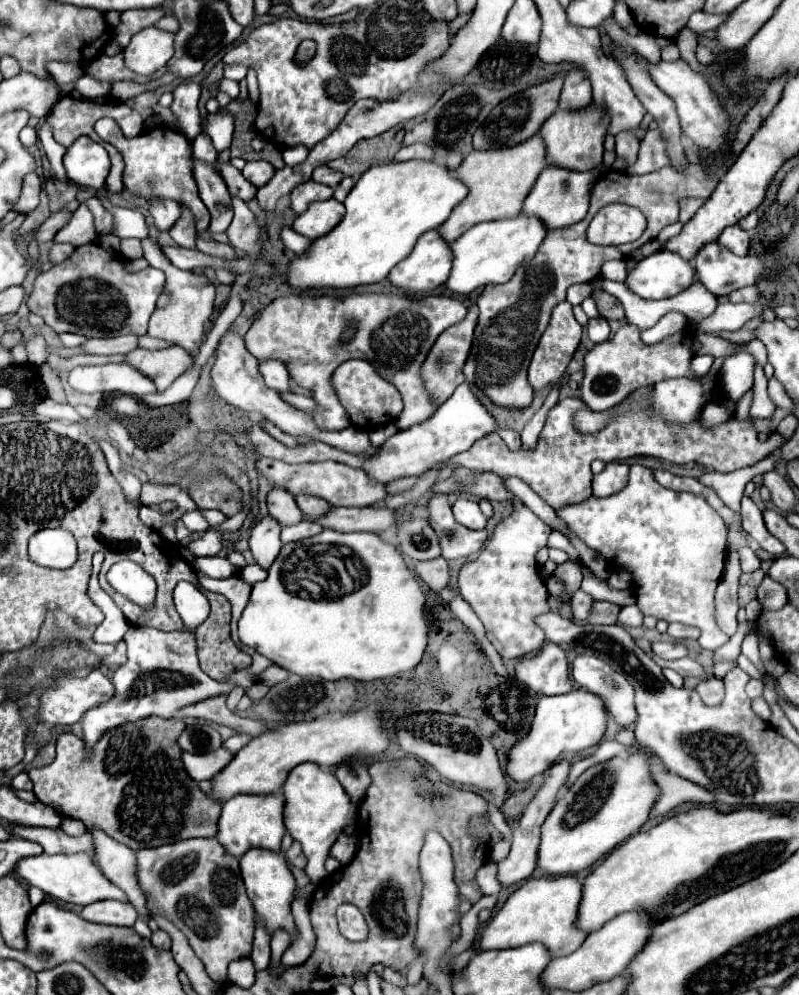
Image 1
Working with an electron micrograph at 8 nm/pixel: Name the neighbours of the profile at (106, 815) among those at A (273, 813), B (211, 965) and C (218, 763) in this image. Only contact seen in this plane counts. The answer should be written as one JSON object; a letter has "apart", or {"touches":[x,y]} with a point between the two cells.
{"A":{"touches":[218,819]},"B":{"touches":[176,841]},"C":{"touches":[186,769]}}

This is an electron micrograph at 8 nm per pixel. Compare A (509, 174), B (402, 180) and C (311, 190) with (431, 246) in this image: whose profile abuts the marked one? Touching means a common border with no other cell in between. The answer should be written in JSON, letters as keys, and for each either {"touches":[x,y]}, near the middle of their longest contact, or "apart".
{"A":{"touches":[442,236]},"B":{"touches":[410,251]},"C":"apart"}

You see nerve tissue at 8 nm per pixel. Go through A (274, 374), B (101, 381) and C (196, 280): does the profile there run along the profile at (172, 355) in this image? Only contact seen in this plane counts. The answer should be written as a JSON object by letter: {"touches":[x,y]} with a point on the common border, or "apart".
{"A":"apart","B":{"touches":[143,374]},"C":{"touches":[182,347]}}

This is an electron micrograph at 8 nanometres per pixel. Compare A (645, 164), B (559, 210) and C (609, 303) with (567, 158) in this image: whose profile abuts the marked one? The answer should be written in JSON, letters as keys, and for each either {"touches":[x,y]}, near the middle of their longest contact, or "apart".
{"A":"apart","B":{"touches":[572,169]},"C":"apart"}

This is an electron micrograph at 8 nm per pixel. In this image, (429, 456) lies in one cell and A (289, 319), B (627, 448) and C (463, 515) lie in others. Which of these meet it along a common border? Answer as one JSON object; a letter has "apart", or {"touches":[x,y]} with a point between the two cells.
{"A":{"touches":[419,422]},"B":{"touches":[462,451]},"C":"apart"}

